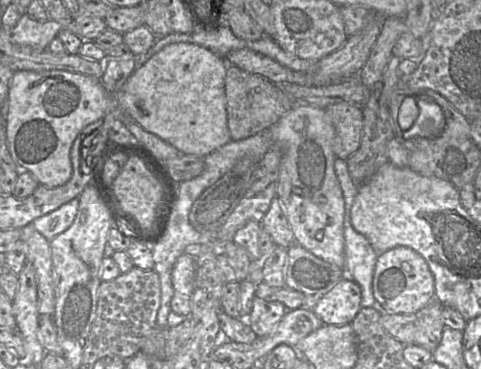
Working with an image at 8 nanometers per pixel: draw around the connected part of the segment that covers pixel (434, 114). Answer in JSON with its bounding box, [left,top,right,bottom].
[404,99,445,138]

